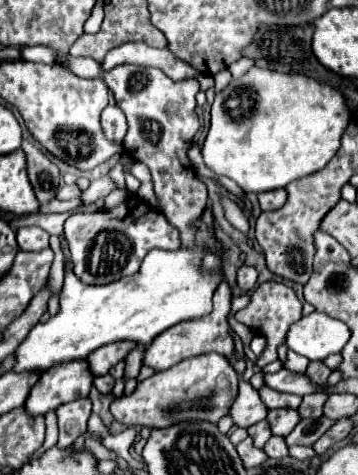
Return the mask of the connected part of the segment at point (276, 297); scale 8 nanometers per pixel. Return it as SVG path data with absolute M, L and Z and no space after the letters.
M265 281L261 283L253 293L251 293L251 305L247 305L245 309L235 313L235 319L243 325L247 325L251 331L255 331L257 335L263 335L267 345L263 349L260 357L256 361L256 365L261 369L263 365L271 363L277 359L277 347L285 343L285 335L289 331L289 327L293 323L297 323L303 317L301 313L301 301L297 299L295 291L279 281Z

